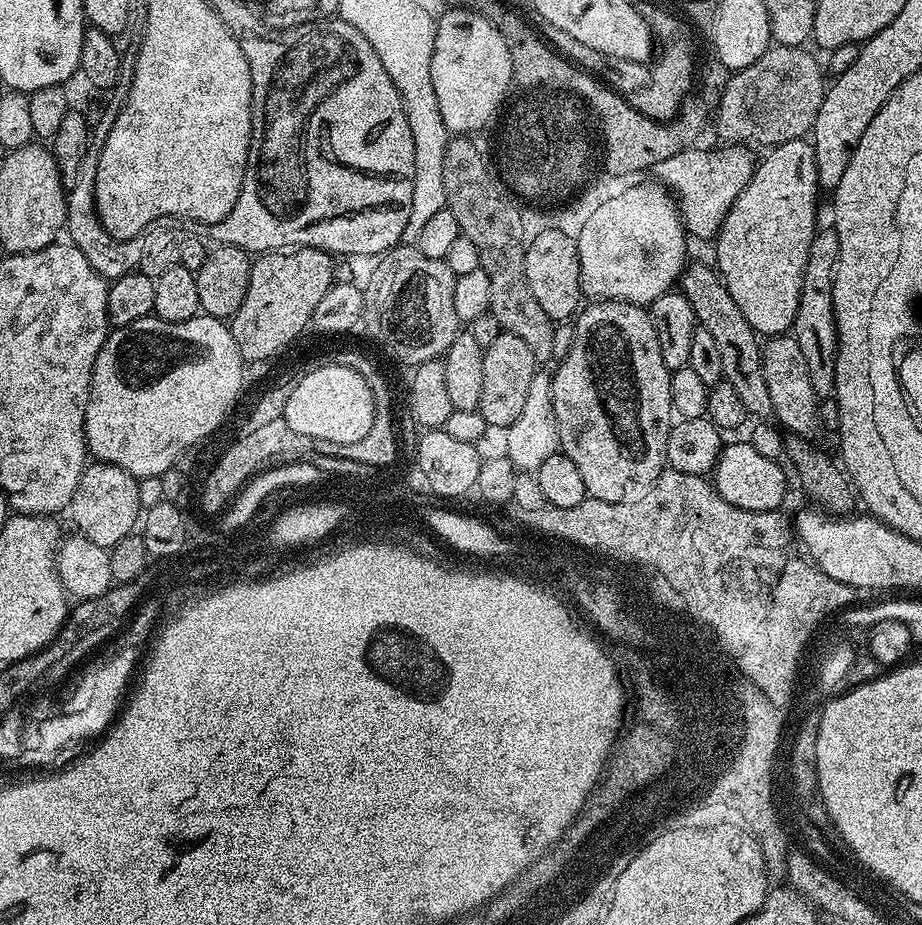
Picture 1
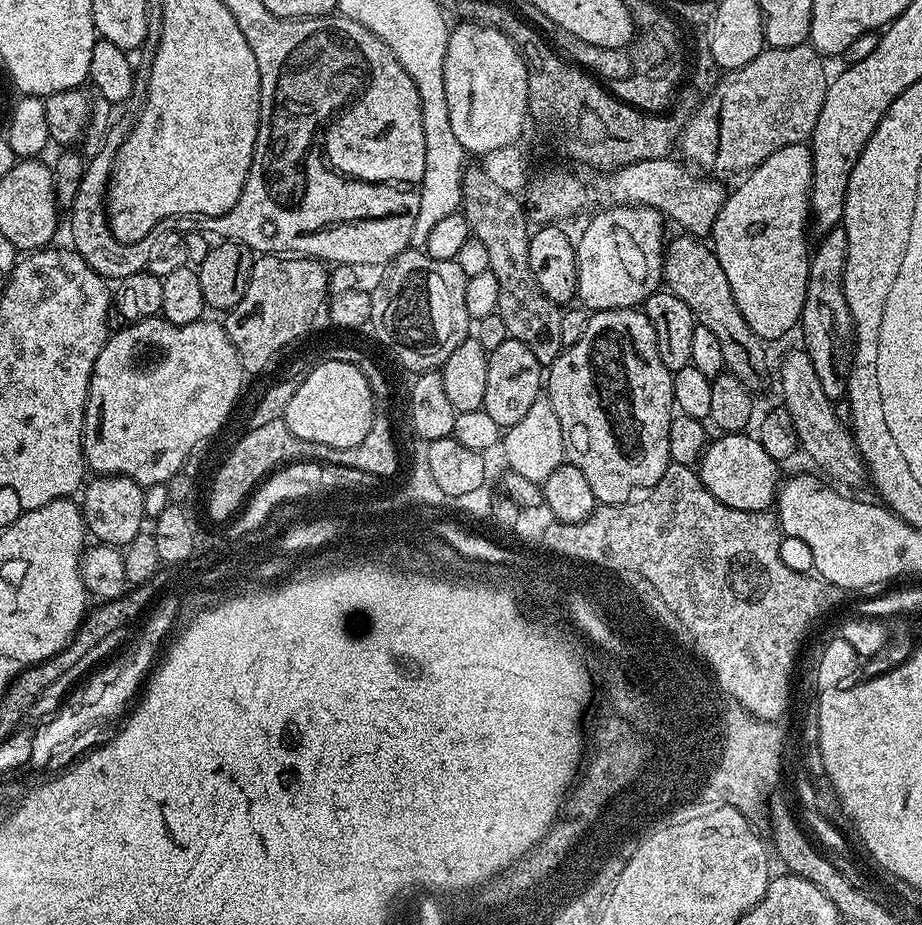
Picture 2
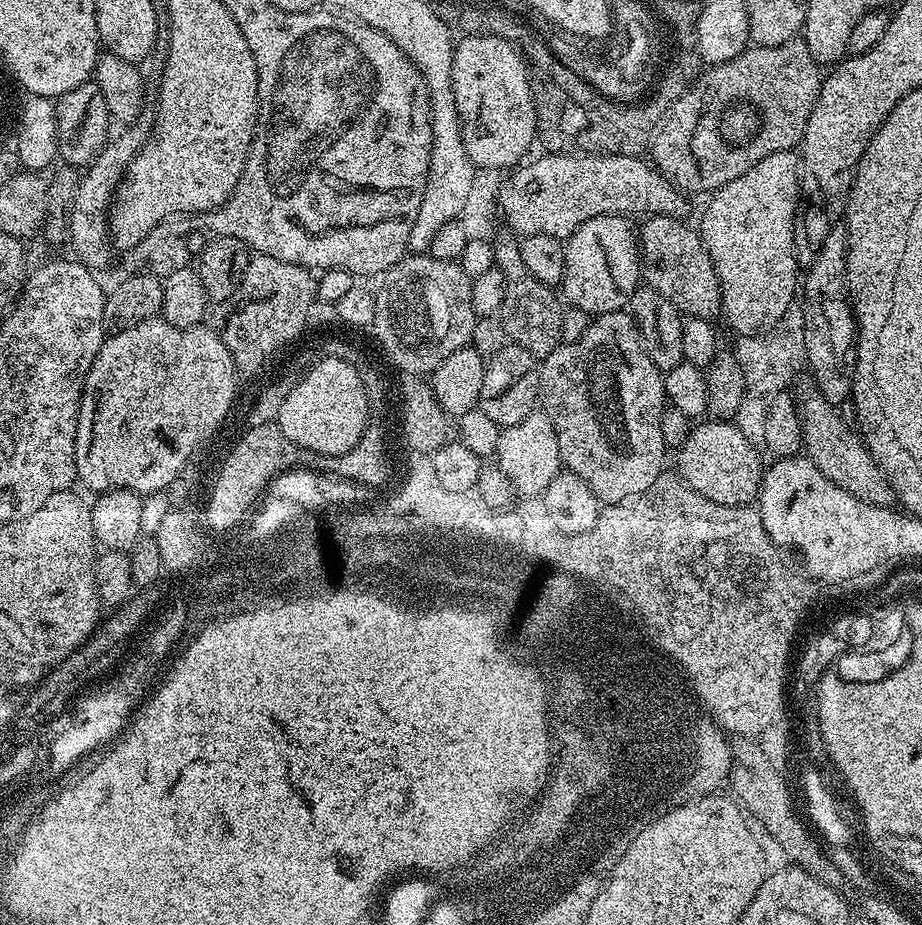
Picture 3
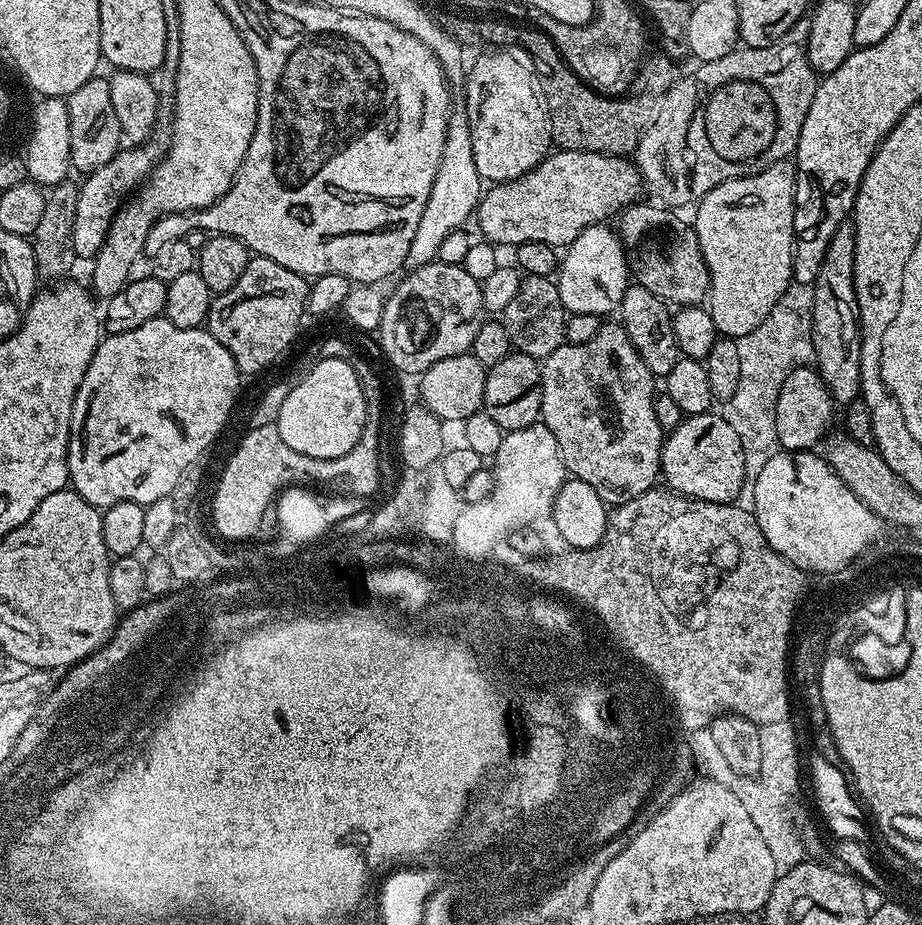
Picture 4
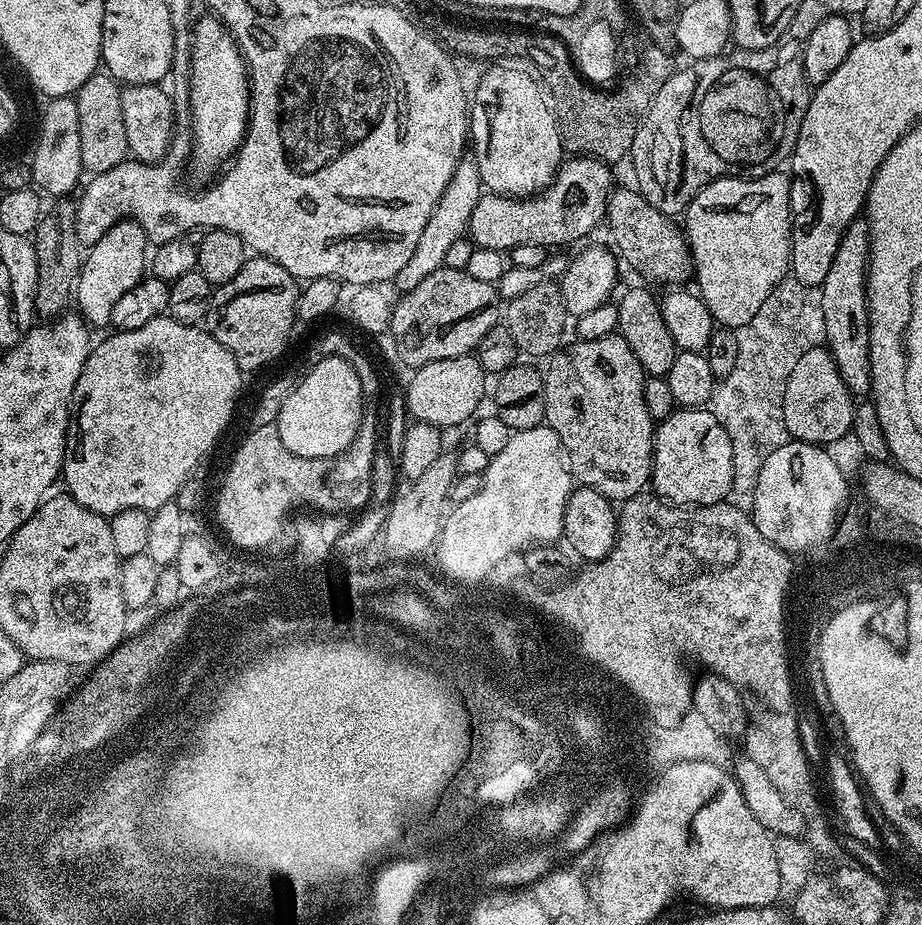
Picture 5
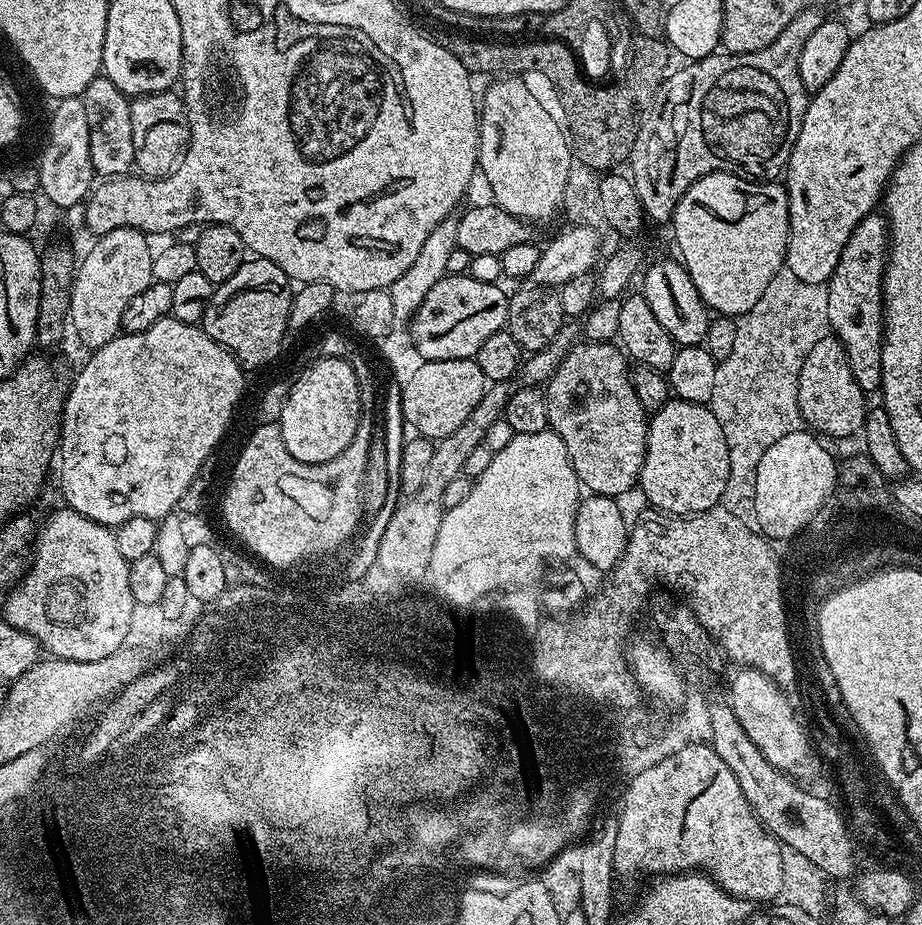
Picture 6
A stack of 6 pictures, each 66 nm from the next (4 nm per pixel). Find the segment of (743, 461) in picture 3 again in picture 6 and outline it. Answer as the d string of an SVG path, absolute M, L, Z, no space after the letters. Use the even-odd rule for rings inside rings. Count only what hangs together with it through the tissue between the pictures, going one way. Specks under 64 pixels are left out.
M670 398L658 411L651 413L648 422L648 437L646 438L646 454L640 467L638 488L639 491L644 491L645 498L656 507L653 509L670 516L690 516L698 512L705 512L708 510L708 504L712 504L712 501L716 500L716 496L719 496L720 488L729 483L731 475L732 467L730 466L730 458L728 457L728 443L722 434L722 426L718 426L718 418L714 418L712 409L707 404L695 404L694 402Z

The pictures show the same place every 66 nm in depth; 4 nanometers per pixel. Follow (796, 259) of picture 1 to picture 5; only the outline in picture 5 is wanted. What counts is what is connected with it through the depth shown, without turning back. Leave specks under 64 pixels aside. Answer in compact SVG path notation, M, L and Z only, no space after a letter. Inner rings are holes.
M773 170L751 178L741 178L736 174L719 177L698 190L682 213L682 229L688 239L695 268L695 287L717 325L735 330L750 322L750 318L758 314L758 306L762 306L762 302L766 302L766 298L770 298L773 290L789 275L792 258L792 182L782 173Z

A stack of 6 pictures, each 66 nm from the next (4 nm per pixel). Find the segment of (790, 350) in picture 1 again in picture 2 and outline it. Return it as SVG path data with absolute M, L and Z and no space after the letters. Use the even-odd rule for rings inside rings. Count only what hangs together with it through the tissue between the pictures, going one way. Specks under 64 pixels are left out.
M797 350L785 354L780 364L780 396L784 399L781 400L782 406L794 422L799 447L821 468L819 471L829 481L845 484L840 486L848 489L856 488L866 480L866 465L856 448L855 437L836 417L836 405L826 398L826 390L822 390L822 382L818 382L814 362L810 362L807 352Z

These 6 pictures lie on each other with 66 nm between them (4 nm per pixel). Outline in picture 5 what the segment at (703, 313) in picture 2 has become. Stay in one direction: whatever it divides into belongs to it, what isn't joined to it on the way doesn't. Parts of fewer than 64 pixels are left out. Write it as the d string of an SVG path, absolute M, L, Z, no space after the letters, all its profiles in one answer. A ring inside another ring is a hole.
M615 187L608 196L605 212L606 225L610 230L613 242L616 244L619 257L640 275L652 282L670 286L680 284L693 277L692 252L689 249L688 239L683 229L664 212L650 204L639 189Z

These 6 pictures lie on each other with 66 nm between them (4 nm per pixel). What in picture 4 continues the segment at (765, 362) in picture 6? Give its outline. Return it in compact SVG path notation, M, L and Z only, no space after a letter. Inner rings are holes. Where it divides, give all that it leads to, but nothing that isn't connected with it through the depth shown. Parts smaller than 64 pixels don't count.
M789 284L778 298L774 310L750 334L736 340L738 355L742 361L742 378L738 378L738 390L726 402L726 418L742 442L744 471L749 477L756 477L758 470L781 452L778 430L774 430L774 410L782 382L796 368L807 365L813 359L812 350L812 311L814 294L806 284Z

